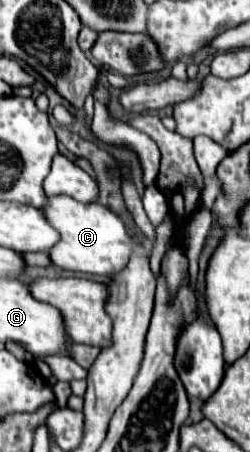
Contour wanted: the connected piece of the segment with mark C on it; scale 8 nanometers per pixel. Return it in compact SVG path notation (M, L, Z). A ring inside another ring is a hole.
M61 196L51 198L51 206L45 206L43 212L51 226L55 226L61 234L61 240L55 248L49 250L51 262L63 270L83 272L83 274L99 274L99 276L115 276L119 274L127 260L133 254L133 238L123 224L123 220L105 208L103 204L81 204L73 198Z

